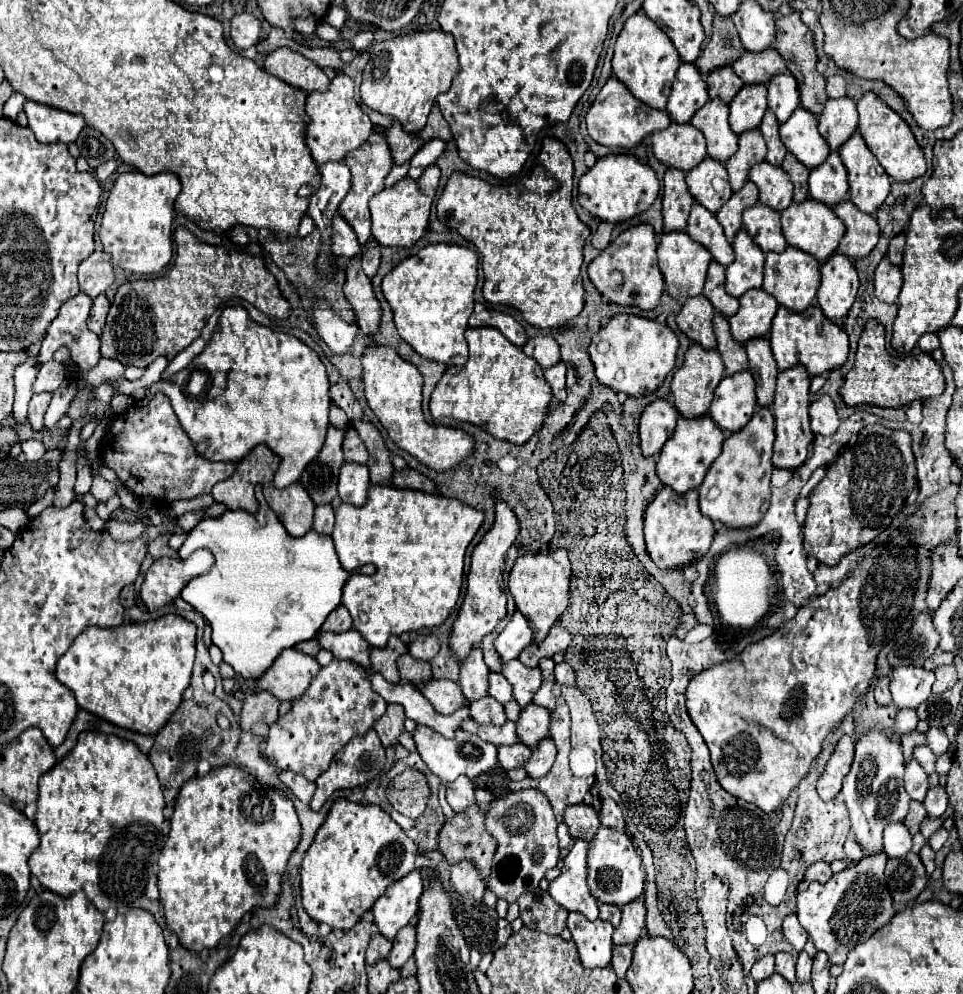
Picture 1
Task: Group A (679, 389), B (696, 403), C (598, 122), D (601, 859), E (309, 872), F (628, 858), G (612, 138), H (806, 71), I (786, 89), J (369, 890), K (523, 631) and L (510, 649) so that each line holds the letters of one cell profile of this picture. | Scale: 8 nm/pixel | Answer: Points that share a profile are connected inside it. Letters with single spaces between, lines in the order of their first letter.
A B
C G
D F
E J
H
I
K L

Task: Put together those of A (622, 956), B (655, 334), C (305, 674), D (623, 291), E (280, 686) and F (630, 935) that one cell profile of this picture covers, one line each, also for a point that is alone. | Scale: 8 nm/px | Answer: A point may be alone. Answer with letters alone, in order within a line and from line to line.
A
B
C E
D
F

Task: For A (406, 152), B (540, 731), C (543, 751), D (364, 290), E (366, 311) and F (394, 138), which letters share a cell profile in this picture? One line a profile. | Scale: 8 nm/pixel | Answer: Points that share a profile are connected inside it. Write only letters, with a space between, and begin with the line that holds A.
A F
B
C
D E

